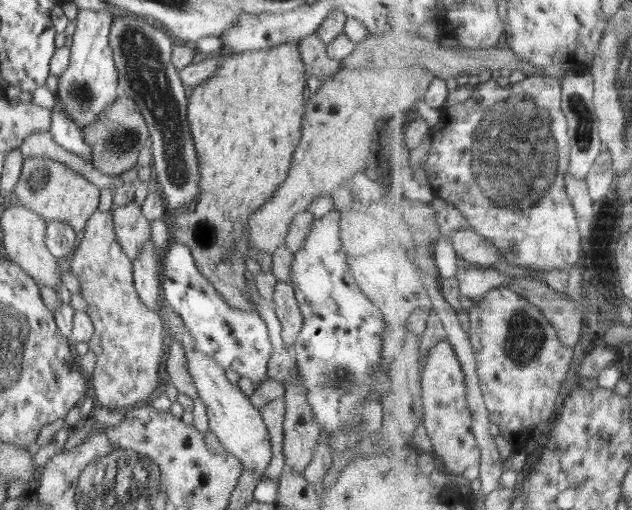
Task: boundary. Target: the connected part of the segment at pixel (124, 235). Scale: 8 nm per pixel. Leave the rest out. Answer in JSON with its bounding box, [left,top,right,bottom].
[113,201,151,261]

